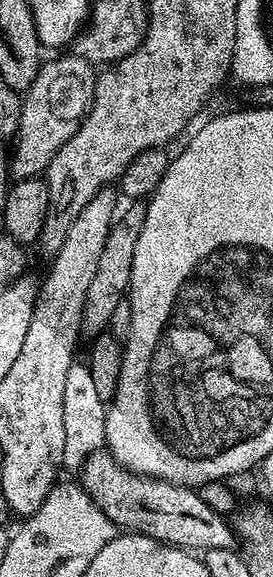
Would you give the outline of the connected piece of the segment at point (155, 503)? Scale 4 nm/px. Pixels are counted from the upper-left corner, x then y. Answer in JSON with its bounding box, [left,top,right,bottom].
[79,447,235,551]

